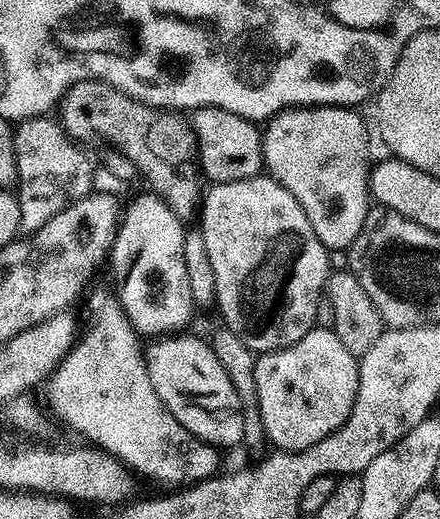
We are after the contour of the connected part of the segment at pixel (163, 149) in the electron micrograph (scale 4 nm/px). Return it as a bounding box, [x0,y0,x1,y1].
[61,80,205,222]

